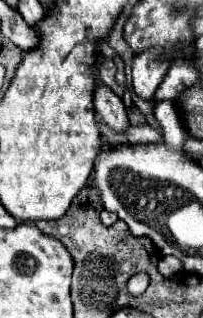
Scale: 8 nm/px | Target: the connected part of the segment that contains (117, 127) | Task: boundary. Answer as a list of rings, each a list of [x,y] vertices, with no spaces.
[[[97,83],[95,87],[95,97],[93,97],[95,109],[101,115],[101,119],[117,133],[125,133],[129,127],[129,119],[127,119],[127,111],[125,105],[121,101],[121,97],[117,97],[107,85]]]

